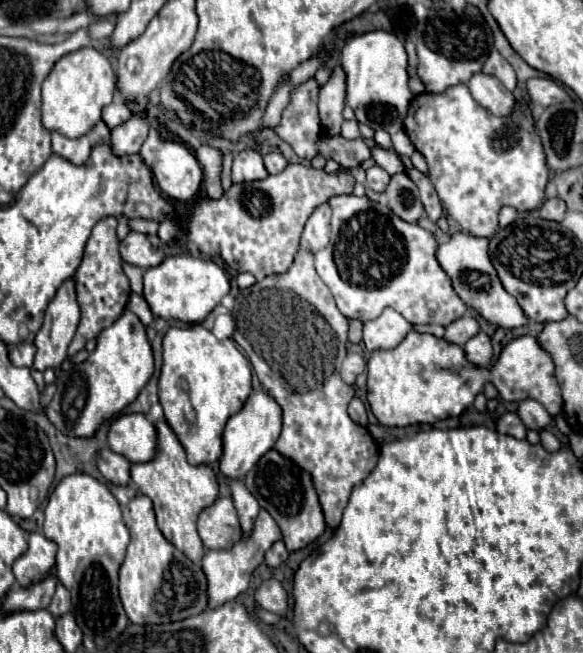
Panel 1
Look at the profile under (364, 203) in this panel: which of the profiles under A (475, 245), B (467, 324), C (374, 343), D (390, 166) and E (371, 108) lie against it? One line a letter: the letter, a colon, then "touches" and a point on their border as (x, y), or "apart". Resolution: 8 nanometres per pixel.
A: touches (448, 277)
B: touches (456, 319)
C: touches (394, 310)
D: apart
E: apart

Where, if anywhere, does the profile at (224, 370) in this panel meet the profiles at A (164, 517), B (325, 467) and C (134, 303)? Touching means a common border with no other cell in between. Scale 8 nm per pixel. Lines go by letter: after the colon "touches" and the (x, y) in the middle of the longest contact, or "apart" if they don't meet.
A: touches (182, 446)
B: touches (243, 352)
C: apart

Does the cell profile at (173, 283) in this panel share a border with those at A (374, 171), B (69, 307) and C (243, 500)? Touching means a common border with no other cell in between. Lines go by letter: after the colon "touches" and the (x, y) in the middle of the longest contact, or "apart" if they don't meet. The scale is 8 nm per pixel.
A: apart
B: apart
C: apart

